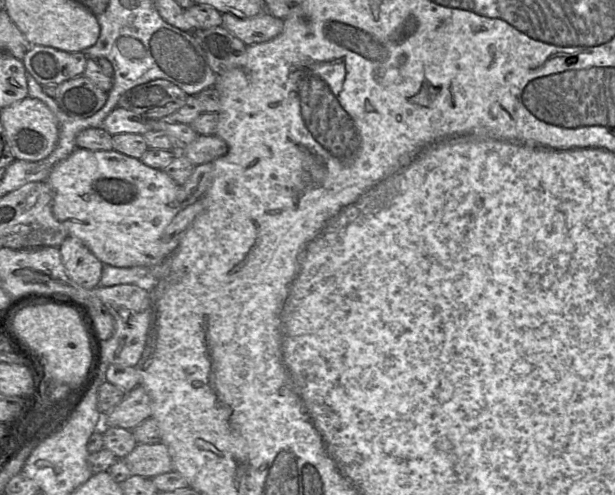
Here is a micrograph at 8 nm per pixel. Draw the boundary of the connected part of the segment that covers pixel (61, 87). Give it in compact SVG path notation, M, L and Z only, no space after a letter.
M80 75L59 84L54 99L68 116L87 118L104 106L107 94L87 77Z

